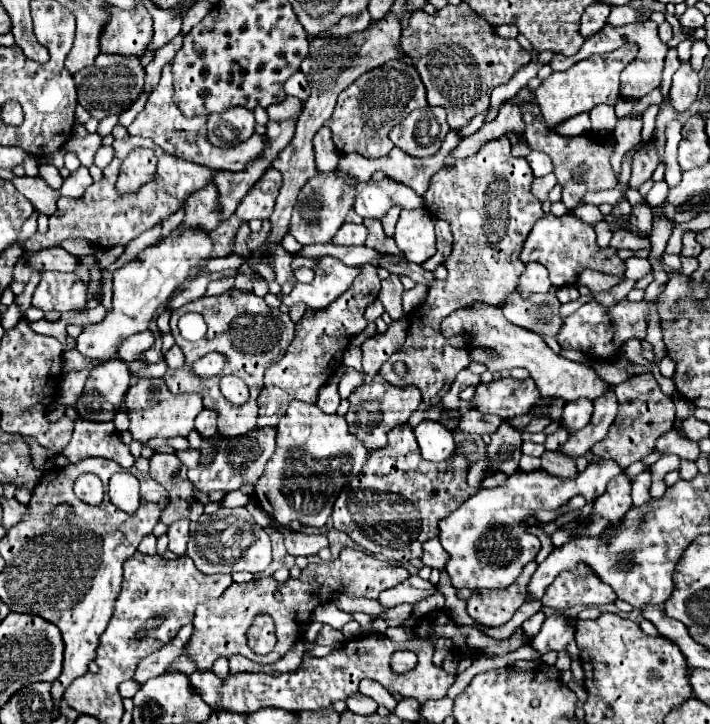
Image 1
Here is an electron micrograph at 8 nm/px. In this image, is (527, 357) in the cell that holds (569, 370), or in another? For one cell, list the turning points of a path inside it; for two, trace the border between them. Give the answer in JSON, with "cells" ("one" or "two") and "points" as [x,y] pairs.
{"cells":"one","points":[[549,365]]}

